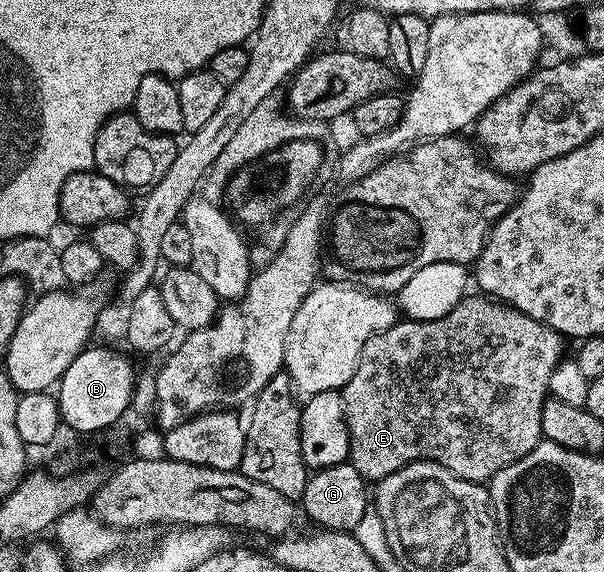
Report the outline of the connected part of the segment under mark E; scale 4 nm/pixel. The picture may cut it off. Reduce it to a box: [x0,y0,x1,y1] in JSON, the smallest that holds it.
[340,295,567,483]

